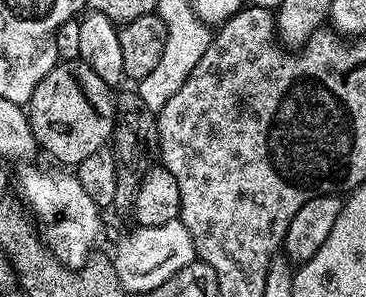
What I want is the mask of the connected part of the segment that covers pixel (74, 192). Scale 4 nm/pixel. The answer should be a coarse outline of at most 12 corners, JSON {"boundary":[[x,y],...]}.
{"boundary":[[77,174],[18,179],[40,238],[63,267],[95,250],[103,212]]}

